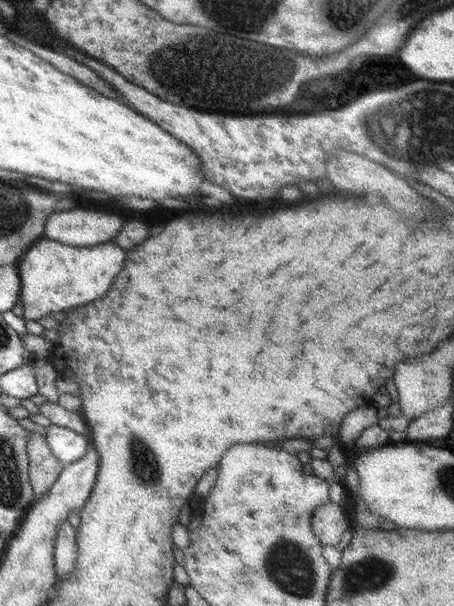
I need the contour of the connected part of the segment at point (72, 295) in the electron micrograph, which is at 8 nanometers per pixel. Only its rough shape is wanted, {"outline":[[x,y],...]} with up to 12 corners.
{"outline":[[41,237],[16,264],[24,319],[100,299],[124,269],[111,242]]}

